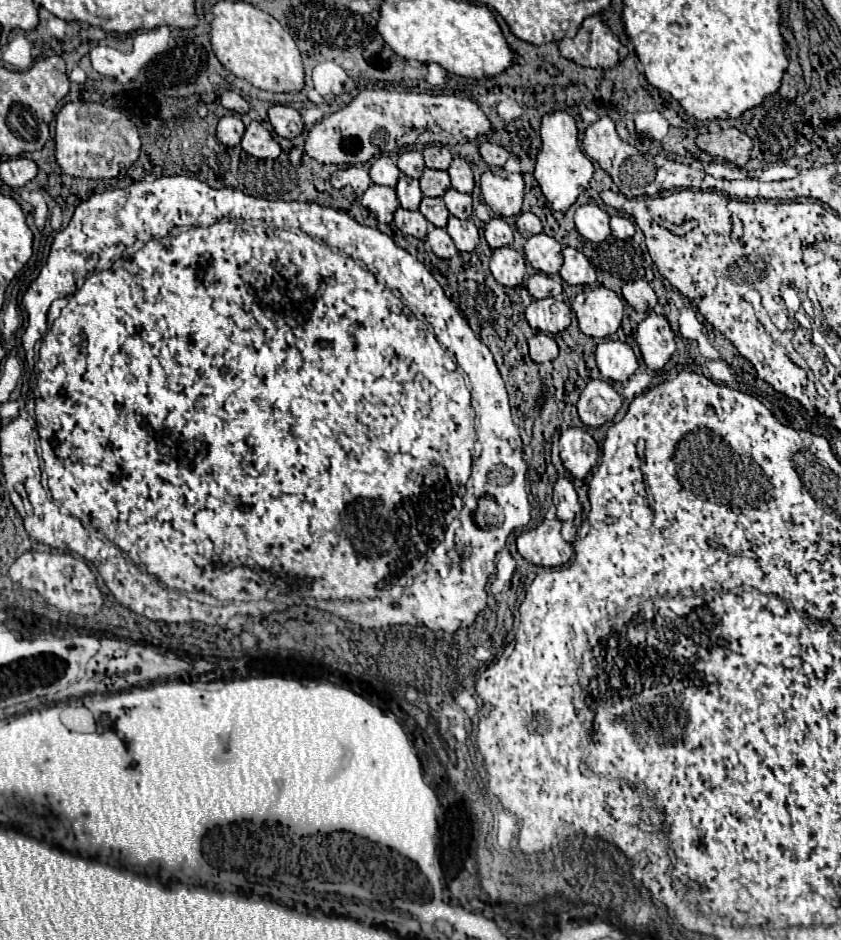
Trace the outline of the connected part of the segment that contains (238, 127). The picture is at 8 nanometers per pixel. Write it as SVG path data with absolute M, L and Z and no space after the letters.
M225 115L219 119L219 125L217 125L217 139L223 143L223 145L239 145L241 137L243 137L243 123L241 123L241 117L237 115Z

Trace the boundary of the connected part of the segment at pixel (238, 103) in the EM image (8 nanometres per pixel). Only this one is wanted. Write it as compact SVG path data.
M225 91L225 93L221 95L221 105L223 105L225 109L237 113L237 115L245 115L245 113L249 111L249 103L247 103L239 93L235 93L235 91Z

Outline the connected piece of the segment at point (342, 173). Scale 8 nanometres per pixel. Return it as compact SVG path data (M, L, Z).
M351 165L351 167L339 169L337 173L333 173L331 185L335 189L343 189L343 187L349 185L355 191L355 195L361 197L367 191L367 187L371 185L371 177L369 177L369 171L363 165Z

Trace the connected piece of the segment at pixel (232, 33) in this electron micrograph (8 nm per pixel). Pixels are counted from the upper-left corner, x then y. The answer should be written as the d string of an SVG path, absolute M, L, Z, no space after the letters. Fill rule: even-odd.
M221 1L213 7L215 19L211 23L211 45L217 59L237 77L249 81L253 87L273 93L299 93L305 85L301 53L293 37L269 13L249 5Z

